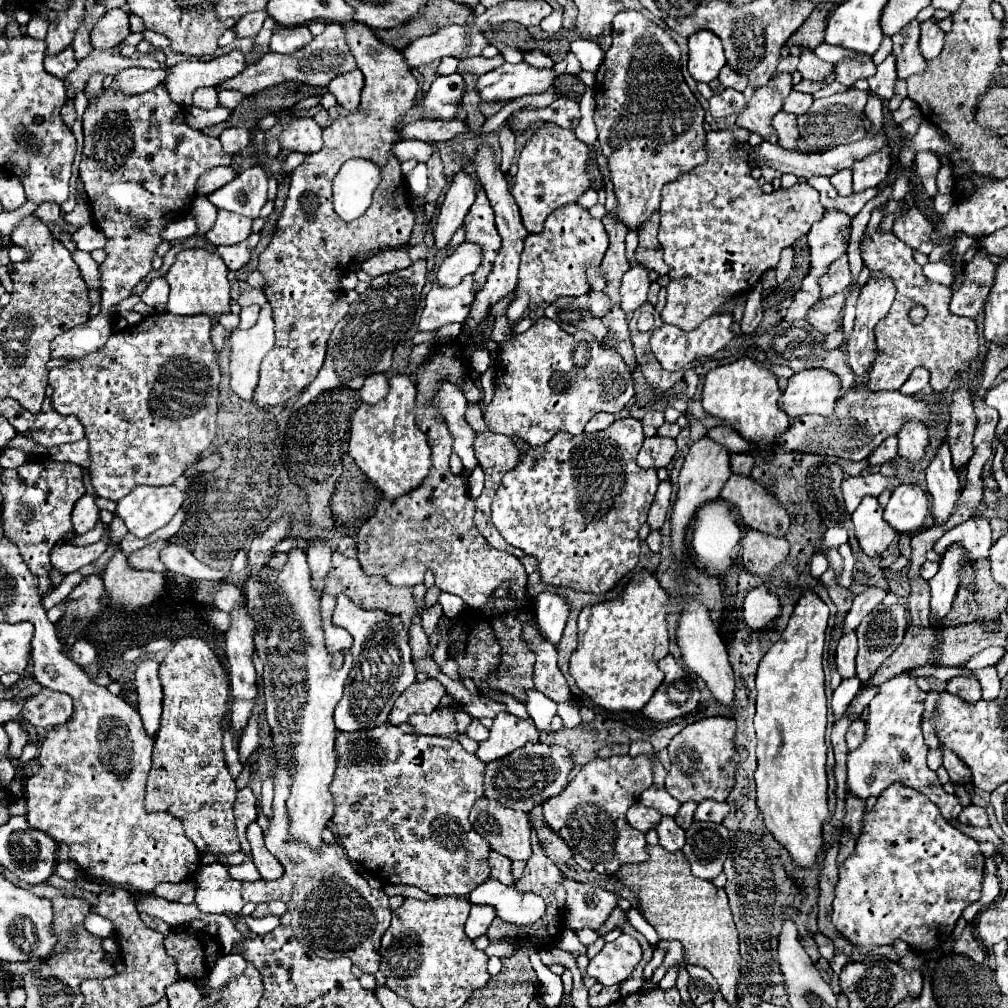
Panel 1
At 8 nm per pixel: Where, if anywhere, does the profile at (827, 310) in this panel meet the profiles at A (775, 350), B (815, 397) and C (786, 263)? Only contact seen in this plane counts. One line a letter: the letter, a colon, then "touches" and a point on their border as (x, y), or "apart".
A: touches (814, 327)
B: apart
C: apart

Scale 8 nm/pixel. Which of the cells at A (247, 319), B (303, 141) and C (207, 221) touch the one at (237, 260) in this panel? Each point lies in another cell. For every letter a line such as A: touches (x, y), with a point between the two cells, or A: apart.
A: apart
B: apart
C: apart

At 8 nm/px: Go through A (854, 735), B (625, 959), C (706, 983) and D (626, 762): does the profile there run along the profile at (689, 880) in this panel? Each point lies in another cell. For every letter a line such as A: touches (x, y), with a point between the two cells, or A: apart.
A: apart
B: apart
C: touches (709, 972)
D: touches (634, 862)

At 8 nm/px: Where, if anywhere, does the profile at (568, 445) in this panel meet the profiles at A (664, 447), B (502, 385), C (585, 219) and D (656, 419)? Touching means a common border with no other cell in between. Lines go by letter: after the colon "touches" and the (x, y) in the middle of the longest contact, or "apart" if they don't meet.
A: touches (636, 458)
B: touches (554, 435)
C: apart
D: touches (642, 429)

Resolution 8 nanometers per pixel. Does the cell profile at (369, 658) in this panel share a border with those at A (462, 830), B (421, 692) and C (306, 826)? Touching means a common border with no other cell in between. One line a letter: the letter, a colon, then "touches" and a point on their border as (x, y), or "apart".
A: touches (363, 730)
B: touches (397, 699)
C: touches (337, 703)

